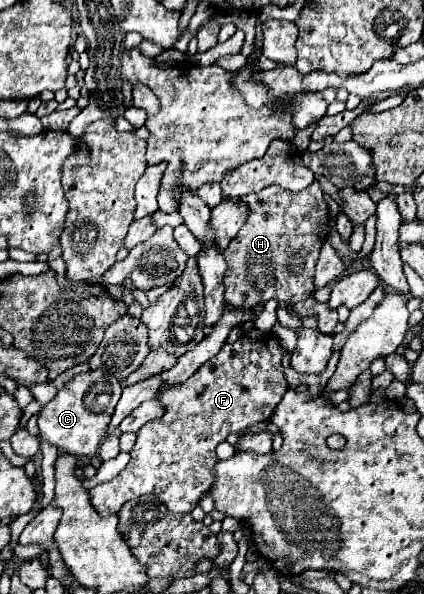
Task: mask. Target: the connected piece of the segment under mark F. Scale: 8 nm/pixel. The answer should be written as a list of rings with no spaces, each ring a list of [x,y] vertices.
[[[252,327],[238,341],[224,343],[222,349],[204,365],[200,365],[200,369],[188,381],[174,387],[168,385],[162,387],[156,399],[164,403],[164,415],[148,421],[138,431],[138,441],[130,451],[130,463],[126,465],[126,469],[120,475],[116,475],[112,481],[100,483],[90,489],[92,507],[100,515],[112,515],[118,513],[126,501],[150,493],[156,495],[172,513],[190,513],[200,501],[200,497],[212,485],[212,467],[218,461],[214,451],[216,445],[224,441],[230,433],[240,433],[250,425],[270,421],[276,405],[282,401],[284,393],[288,391],[288,381],[284,377],[284,367],[282,367],[284,355],[286,349],[280,345],[274,333],[262,333],[260,329]]]

